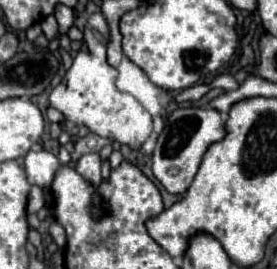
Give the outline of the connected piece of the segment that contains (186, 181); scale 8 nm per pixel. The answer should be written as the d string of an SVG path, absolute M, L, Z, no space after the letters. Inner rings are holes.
M176 108L168 120L164 130L158 136L156 148L154 148L154 156L152 156L152 170L154 176L160 180L160 184L170 192L170 194L184 194L188 190L188 186L192 184L198 166L202 162L204 152L208 150L210 144L220 142L226 136L226 126L224 120L220 116L218 110L214 108ZM176 166L180 172L176 176L168 174L168 170Z

